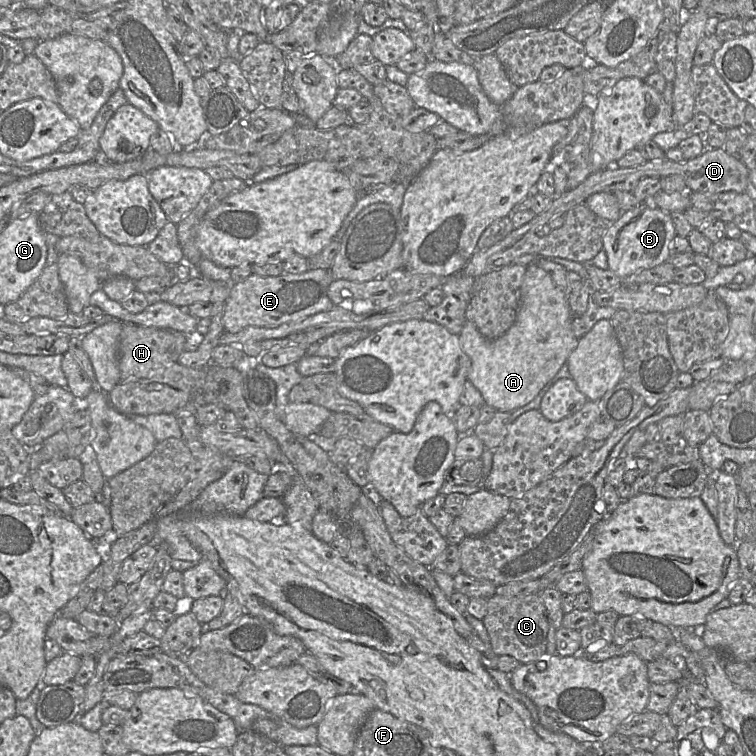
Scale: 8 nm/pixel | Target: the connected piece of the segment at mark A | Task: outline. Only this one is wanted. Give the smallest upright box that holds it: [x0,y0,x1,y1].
[459,263,579,412]

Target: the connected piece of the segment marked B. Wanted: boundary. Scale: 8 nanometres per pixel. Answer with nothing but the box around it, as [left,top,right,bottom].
[603,204,676,279]

